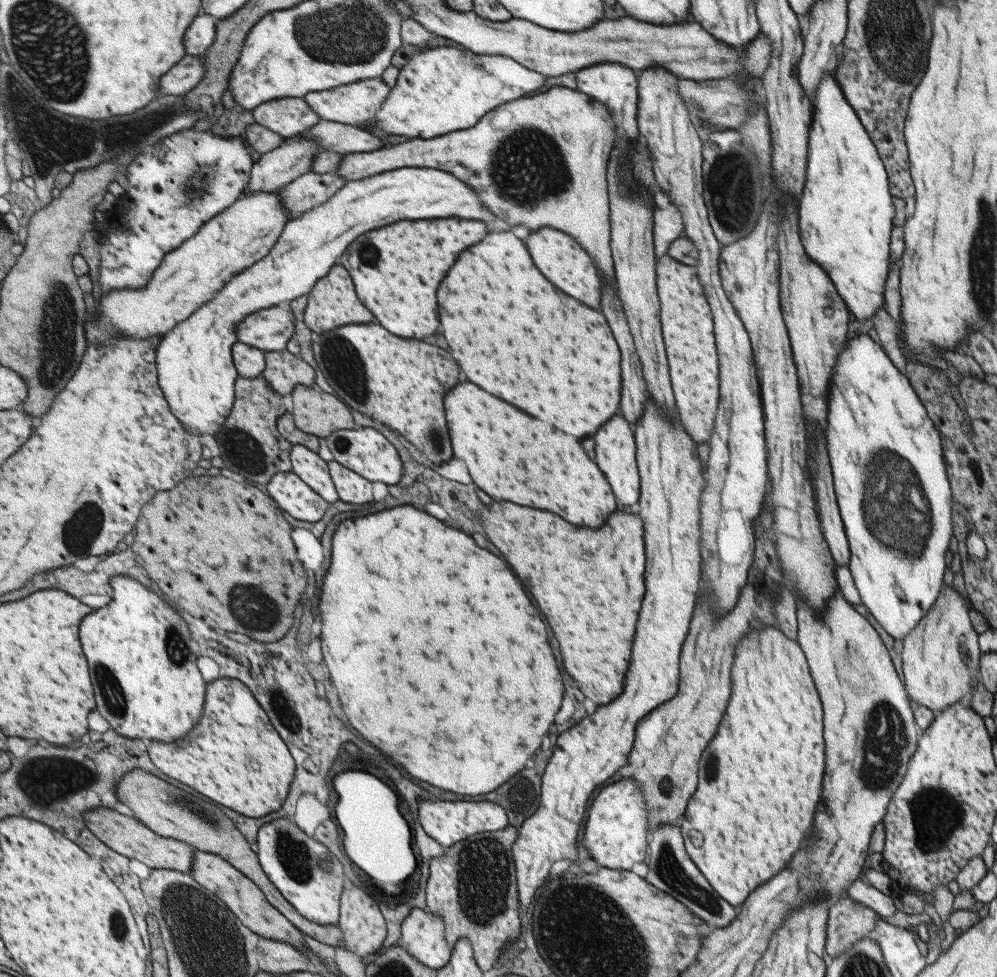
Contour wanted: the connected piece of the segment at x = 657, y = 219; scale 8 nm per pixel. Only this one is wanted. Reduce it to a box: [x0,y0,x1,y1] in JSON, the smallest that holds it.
[653,190,684,257]

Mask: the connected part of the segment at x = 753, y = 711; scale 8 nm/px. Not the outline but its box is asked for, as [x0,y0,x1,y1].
[678,625,823,906]

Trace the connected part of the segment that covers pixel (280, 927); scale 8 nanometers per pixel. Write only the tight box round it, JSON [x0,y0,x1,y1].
[191,849,307,951]

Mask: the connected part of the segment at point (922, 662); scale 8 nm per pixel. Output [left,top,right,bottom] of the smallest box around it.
[901,584,981,712]

